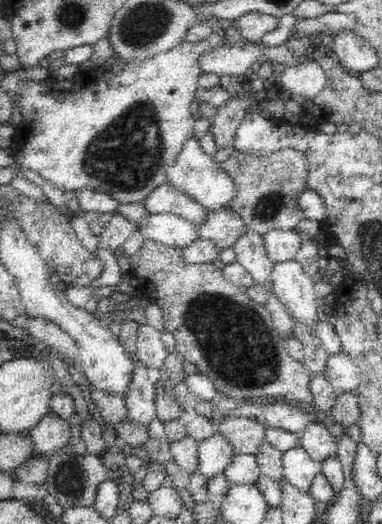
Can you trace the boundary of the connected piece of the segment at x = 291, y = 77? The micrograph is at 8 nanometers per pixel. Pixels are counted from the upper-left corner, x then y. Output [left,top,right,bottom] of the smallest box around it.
[279,59,326,100]

